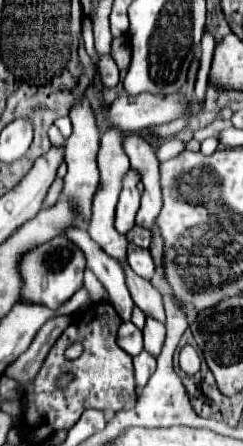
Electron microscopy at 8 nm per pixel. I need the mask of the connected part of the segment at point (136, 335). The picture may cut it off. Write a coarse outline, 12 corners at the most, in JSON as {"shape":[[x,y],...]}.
{"shape":[[132,322],[118,328],[118,344],[130,356],[142,350],[142,330]]}

